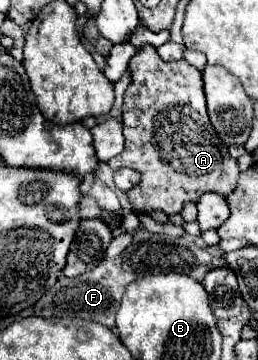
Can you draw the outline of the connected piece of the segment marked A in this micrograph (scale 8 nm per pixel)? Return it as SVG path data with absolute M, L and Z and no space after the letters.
M144 45L130 59L128 69L132 83L124 95L126 147L108 165L112 169L128 167L142 175L138 187L126 191L132 207L140 213L160 209L172 215L180 213L188 199L196 201L206 191L230 195L240 169L208 119L202 73L184 59L160 59L152 45Z

